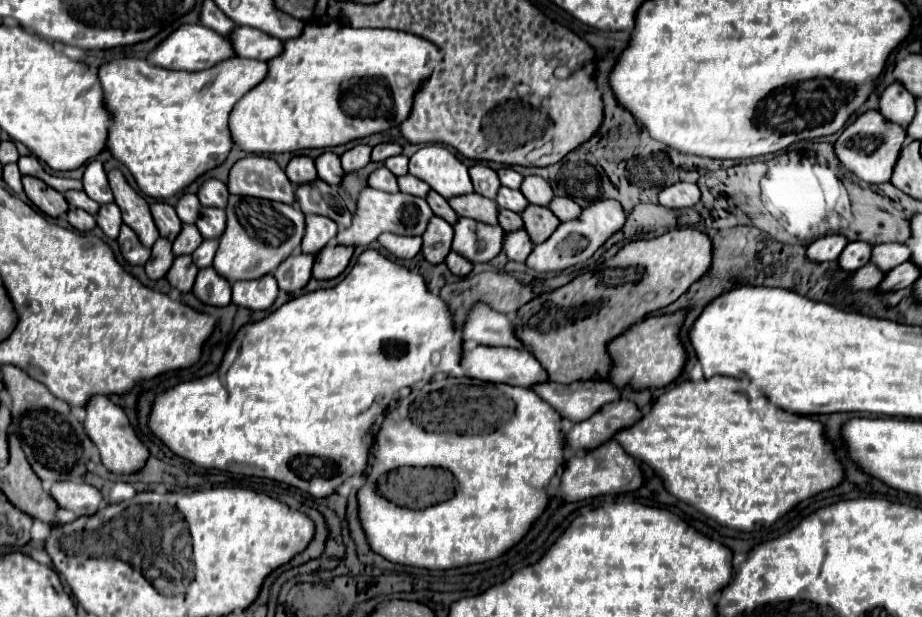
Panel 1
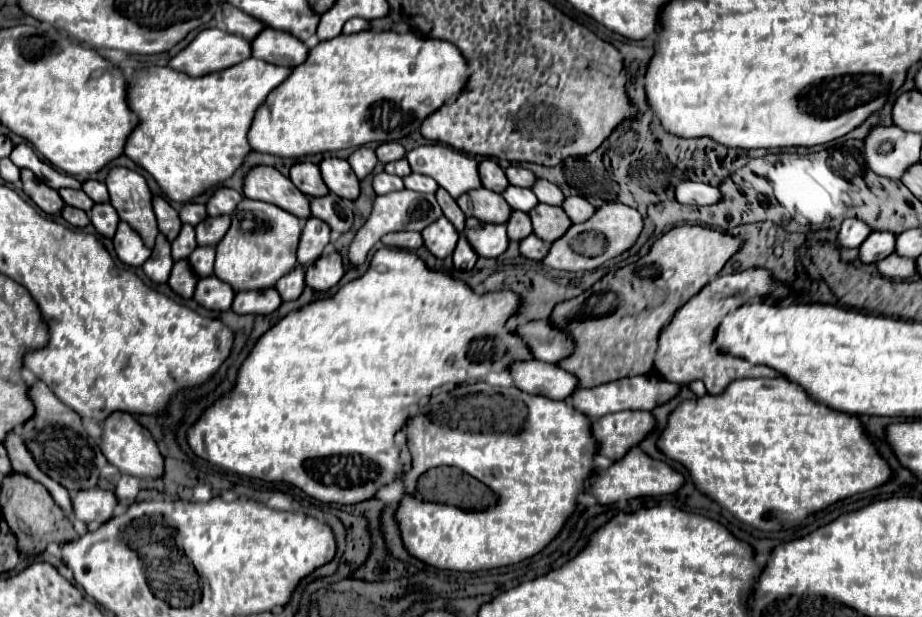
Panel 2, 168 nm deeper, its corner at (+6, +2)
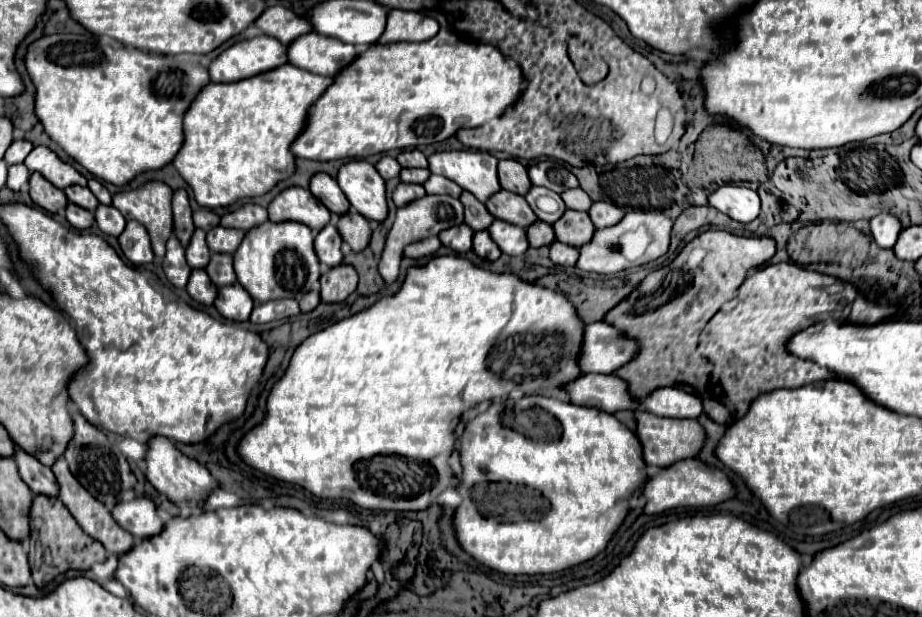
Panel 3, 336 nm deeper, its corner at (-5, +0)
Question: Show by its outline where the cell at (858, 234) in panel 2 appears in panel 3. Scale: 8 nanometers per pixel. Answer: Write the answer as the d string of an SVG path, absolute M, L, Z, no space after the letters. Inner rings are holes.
M879 214L871 218L869 228L871 228L871 238L877 242L879 248L893 248L893 242L901 232L899 220L891 214Z

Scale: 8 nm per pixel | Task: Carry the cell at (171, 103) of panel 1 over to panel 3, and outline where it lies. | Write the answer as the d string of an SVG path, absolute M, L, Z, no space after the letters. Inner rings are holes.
M281 64L239 82L203 86L183 114L183 146L171 160L171 166L191 186L197 204L203 208L229 206L239 198L265 194L279 180L289 178L295 170L295 158L289 154L289 142L301 132L301 126L305 126L307 108L317 100L317 96L321 96L325 86L329 86L329 78L291 64Z

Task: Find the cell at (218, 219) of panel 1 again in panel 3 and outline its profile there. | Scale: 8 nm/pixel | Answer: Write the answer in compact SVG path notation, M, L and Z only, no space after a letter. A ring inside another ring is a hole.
M217 226L213 230L207 232L207 244L211 252L227 252L233 254L237 250L237 246L241 244L245 232L237 230L237 228L223 228Z

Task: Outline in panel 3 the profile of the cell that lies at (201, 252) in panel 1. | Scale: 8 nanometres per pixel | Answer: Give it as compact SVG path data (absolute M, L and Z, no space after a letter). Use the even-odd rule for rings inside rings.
M211 254L211 260L205 268L209 278L213 280L215 286L227 286L235 282L235 272L233 272L233 256L229 254Z

